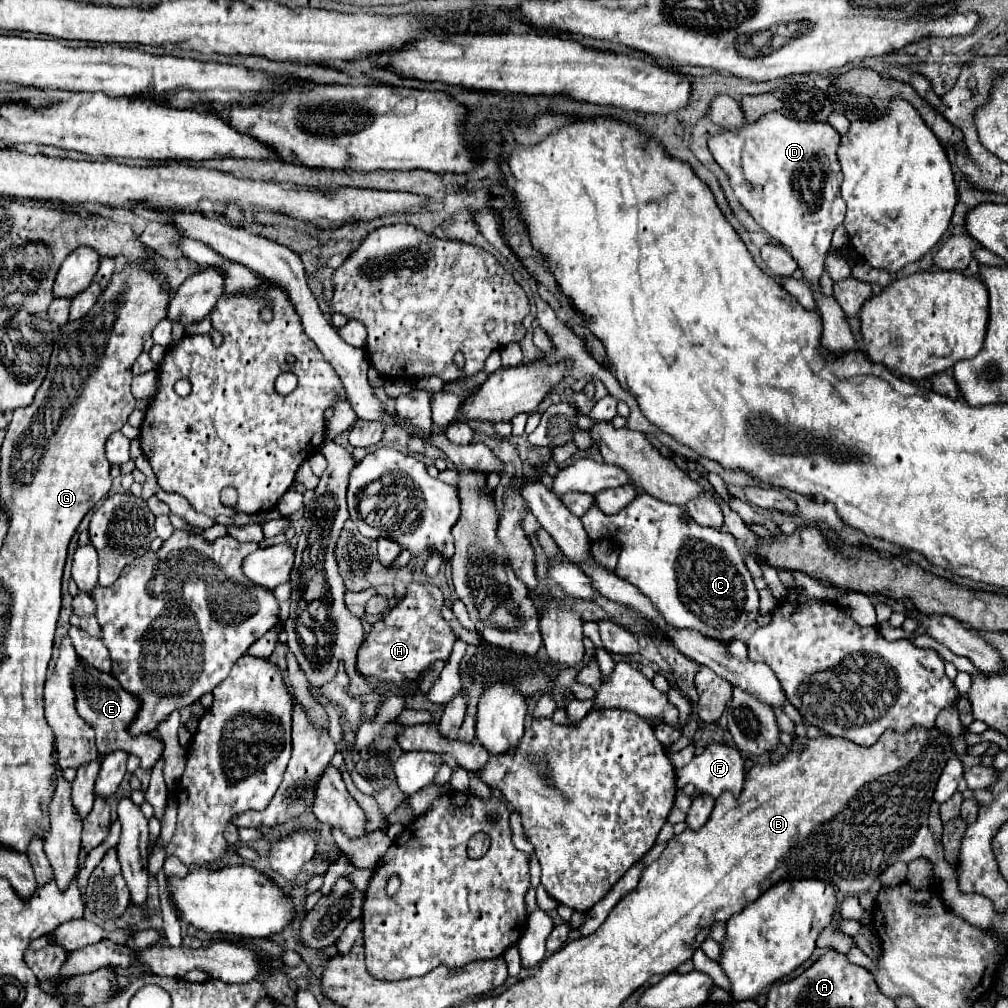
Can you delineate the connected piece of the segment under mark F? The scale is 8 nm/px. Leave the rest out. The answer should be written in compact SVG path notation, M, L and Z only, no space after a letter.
M709 744L701 756L695 756L687 766L676 771L677 788L681 789L683 784L693 784L701 794L709 794L713 798L719 798L723 792L731 792L735 798L743 790L745 774L743 774L743 758L739 750L731 746L721 744Z

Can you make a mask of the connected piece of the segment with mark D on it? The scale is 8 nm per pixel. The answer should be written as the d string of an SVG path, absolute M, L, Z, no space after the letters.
M767 114L745 128L709 138L709 150L727 172L737 200L771 238L783 244L809 282L817 282L823 274L831 236L845 220L837 162L839 138L829 124L799 122L781 114Z

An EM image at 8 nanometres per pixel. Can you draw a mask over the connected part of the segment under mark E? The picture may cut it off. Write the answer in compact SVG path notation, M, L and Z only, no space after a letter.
M79 662L75 674L75 690L77 690L77 712L85 722L89 722L95 730L97 750L101 756L107 756L115 750L125 750L127 754L135 754L141 760L143 770L151 770L155 762L163 756L163 742L153 734L129 734L129 722L137 718L137 710L141 710L141 698L129 694L113 674L103 674L91 668L87 662Z

